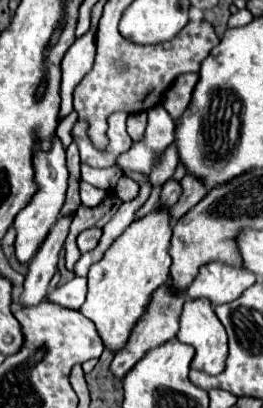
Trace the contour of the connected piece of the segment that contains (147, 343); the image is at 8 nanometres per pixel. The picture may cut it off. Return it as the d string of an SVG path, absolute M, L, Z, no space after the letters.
M166 284L164 288L160 288L158 292L154 292L152 296L152 302L150 302L150 308L146 310L146 316L140 320L138 328L134 328L134 336L130 336L130 344L126 344L126 348L122 352L118 352L118 356L114 356L112 364L110 364L110 370L118 376L118 378L124 378L138 360L142 360L152 348L158 348L160 344L176 338L176 332L178 332L178 316L182 312L182 304L184 304L184 296L172 296L168 290L166 290Z

